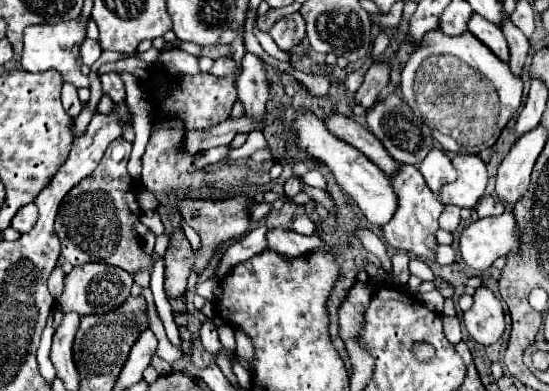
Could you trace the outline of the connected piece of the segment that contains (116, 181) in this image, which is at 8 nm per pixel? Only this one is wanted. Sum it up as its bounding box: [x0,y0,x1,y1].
[55,137,153,273]

